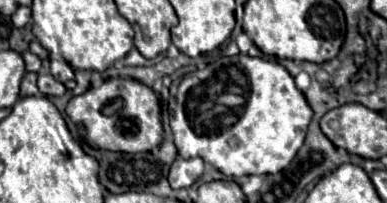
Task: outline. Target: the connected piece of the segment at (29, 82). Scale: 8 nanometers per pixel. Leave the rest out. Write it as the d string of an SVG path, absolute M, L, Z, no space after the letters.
M25 73L23 83L21 83L21 97L31 97L31 95L39 95L37 73Z

